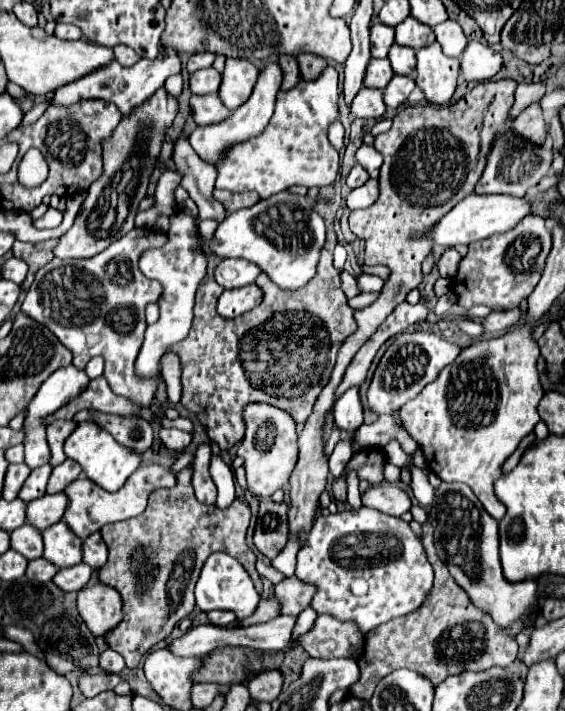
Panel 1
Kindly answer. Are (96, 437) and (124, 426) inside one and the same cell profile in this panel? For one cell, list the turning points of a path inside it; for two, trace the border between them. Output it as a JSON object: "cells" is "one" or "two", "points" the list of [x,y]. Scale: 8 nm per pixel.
{"cells":"two","points":[[78,424],[85,421],[94,421],[99,424],[99,427],[109,431],[119,443],[145,455]]}

